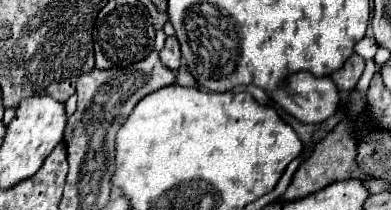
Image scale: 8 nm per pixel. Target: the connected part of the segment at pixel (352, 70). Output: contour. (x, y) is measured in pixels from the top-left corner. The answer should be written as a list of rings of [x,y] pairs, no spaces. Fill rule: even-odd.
[[[352,54],[340,70],[330,74],[330,78],[338,86],[338,90],[344,92],[344,90],[352,90],[356,86],[356,82],[362,76],[362,70],[364,70],[364,58],[360,58],[358,54]]]

